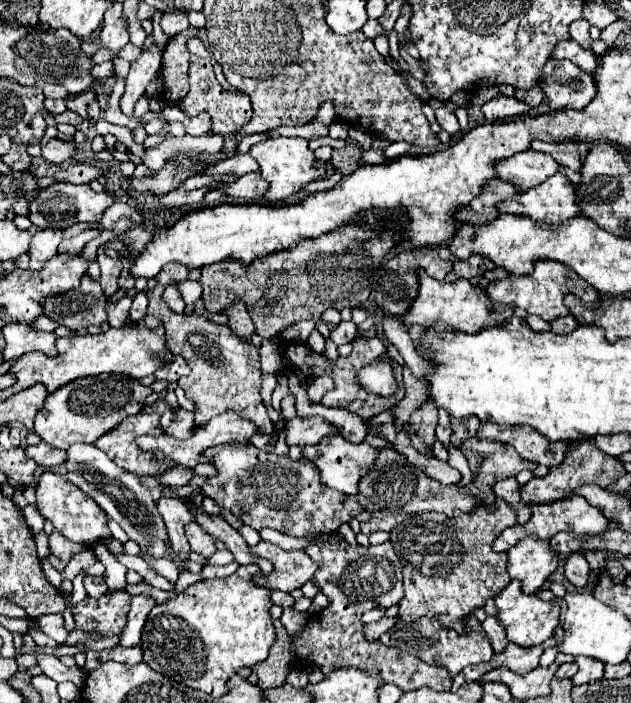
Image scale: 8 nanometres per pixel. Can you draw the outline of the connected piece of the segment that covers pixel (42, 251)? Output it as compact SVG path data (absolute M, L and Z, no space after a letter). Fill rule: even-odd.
M40 229L34 233L30 247L28 247L30 269L34 271L42 269L42 265L50 261L50 257L56 255L56 245L60 241L60 235L62 235L60 229Z

